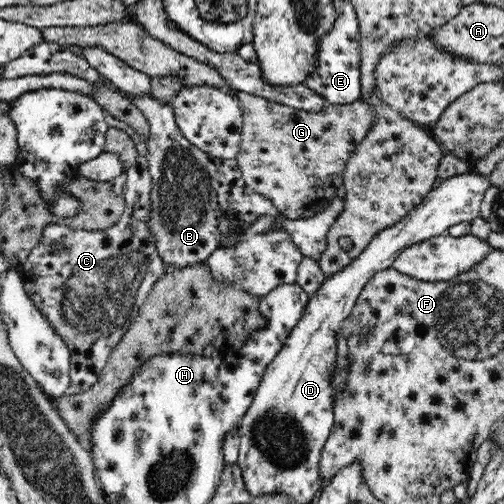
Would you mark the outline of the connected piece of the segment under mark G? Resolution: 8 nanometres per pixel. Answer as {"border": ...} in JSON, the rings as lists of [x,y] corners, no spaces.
{"border":[[[237,91],[237,94],[243,108],[243,130],[236,159],[243,179],[252,190],[272,200],[276,210],[290,219],[312,216],[331,198],[344,197],[344,192],[338,192],[338,188],[343,184],[346,163],[366,138],[372,124],[376,124],[374,108],[358,99],[350,104],[329,104],[322,112],[308,112],[252,93]]]}

